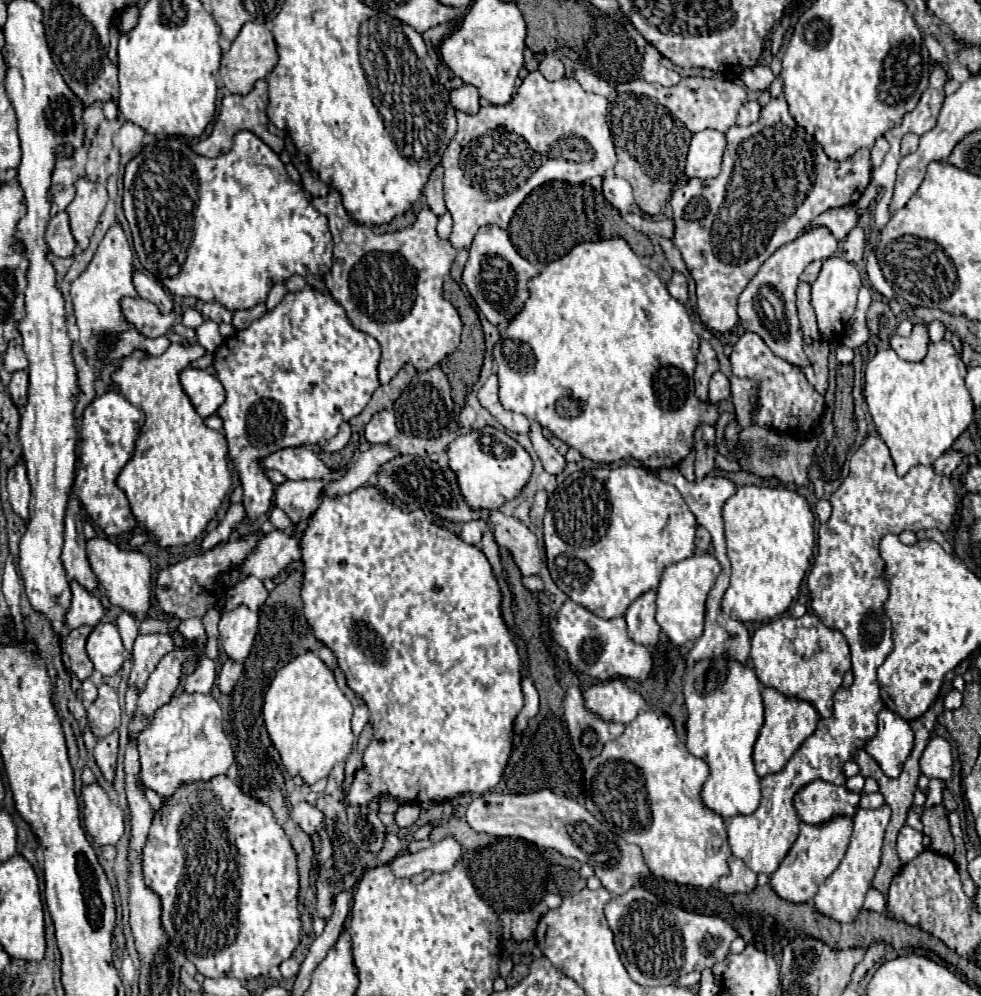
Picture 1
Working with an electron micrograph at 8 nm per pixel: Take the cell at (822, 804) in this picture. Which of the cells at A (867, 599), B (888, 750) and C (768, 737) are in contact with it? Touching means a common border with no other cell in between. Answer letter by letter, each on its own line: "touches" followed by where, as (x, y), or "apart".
A: touches (804, 786)
B: apart
C: apart

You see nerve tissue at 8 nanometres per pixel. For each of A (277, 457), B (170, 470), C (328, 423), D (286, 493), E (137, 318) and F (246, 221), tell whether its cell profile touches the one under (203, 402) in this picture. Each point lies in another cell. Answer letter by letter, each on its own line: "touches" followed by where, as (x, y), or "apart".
A: apart
B: touches (186, 393)
C: touches (224, 392)
D: apart
E: apart
F: apart

